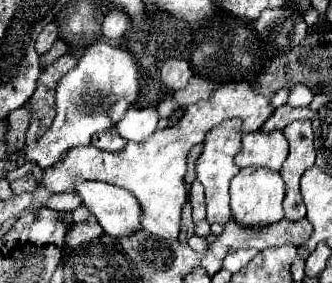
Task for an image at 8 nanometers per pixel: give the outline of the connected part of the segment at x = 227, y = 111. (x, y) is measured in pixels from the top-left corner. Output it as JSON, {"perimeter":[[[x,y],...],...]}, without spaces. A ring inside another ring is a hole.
{"perimeter":[[[233,81],[223,85],[215,91],[211,99],[197,101],[185,109],[185,115],[167,129],[157,129],[153,137],[143,143],[129,141],[123,151],[111,153],[101,151],[93,145],[75,147],[71,149],[59,163],[49,169],[43,169],[41,185],[51,193],[76,192],[78,181],[107,181],[119,185],[133,193],[143,209],[143,229],[151,235],[157,235],[169,243],[177,241],[179,235],[179,219],[181,207],[187,201],[187,185],[185,185],[185,171],[187,171],[187,153],[193,145],[203,143],[205,135],[229,119],[241,119],[241,131],[257,131],[273,113],[269,97],[259,95],[249,83]]]}

